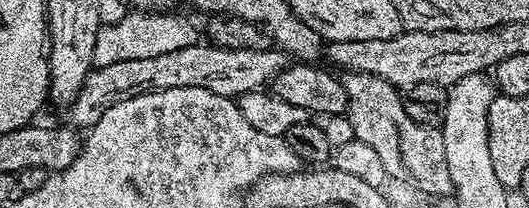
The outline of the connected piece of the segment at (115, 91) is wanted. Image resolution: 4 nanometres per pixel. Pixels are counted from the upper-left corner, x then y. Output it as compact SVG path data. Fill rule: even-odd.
M198 43L149 59L130 59L95 67L85 79L77 99L69 106L70 124L75 127L93 126L97 119L101 119L101 115L105 115L105 111L109 111L109 107L113 107L113 103L133 99L133 95L165 91L173 87L205 87L205 91L238 99L245 93L262 90L266 81L267 84L274 82L277 74L286 69L288 64L288 54L278 47L261 51L237 51L210 43Z

